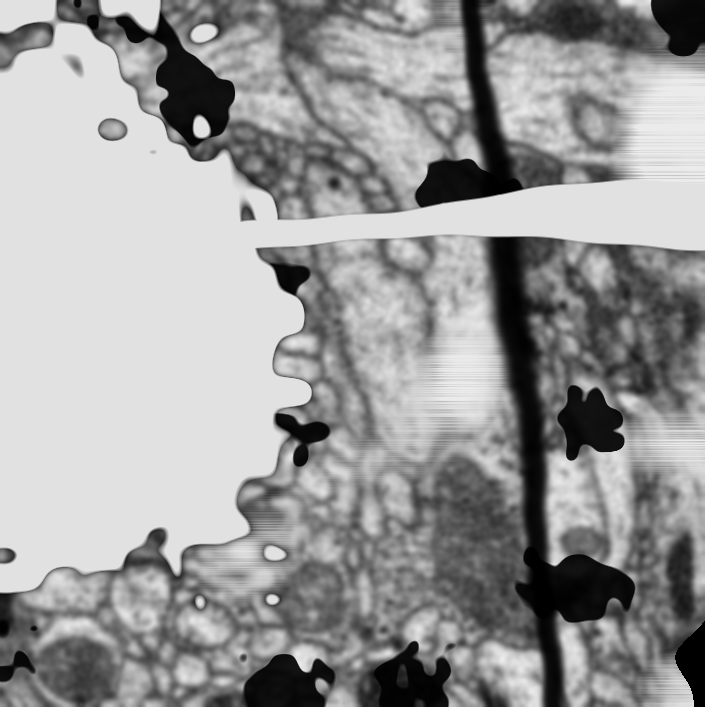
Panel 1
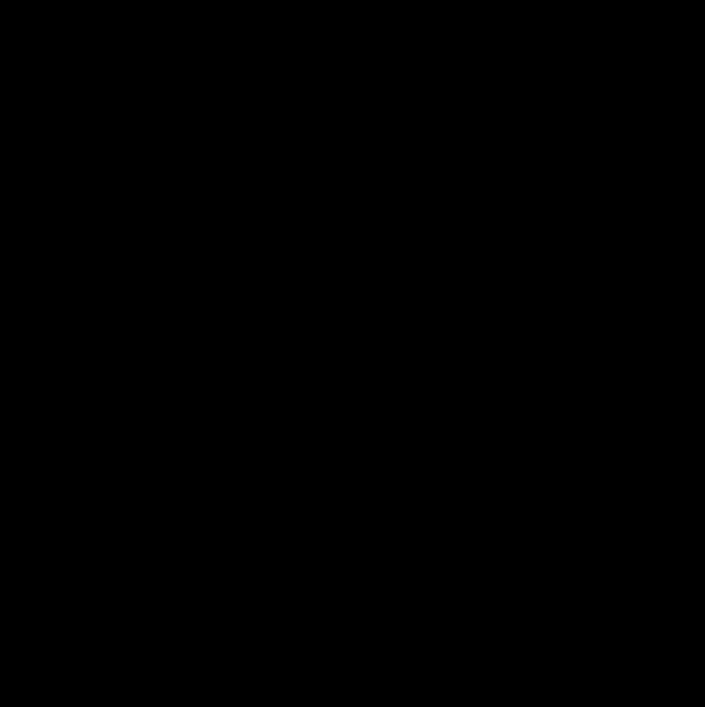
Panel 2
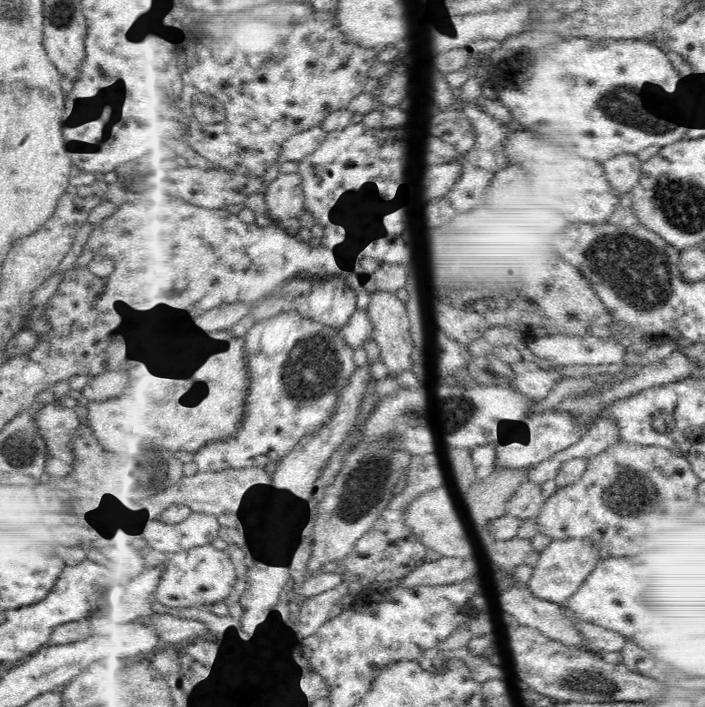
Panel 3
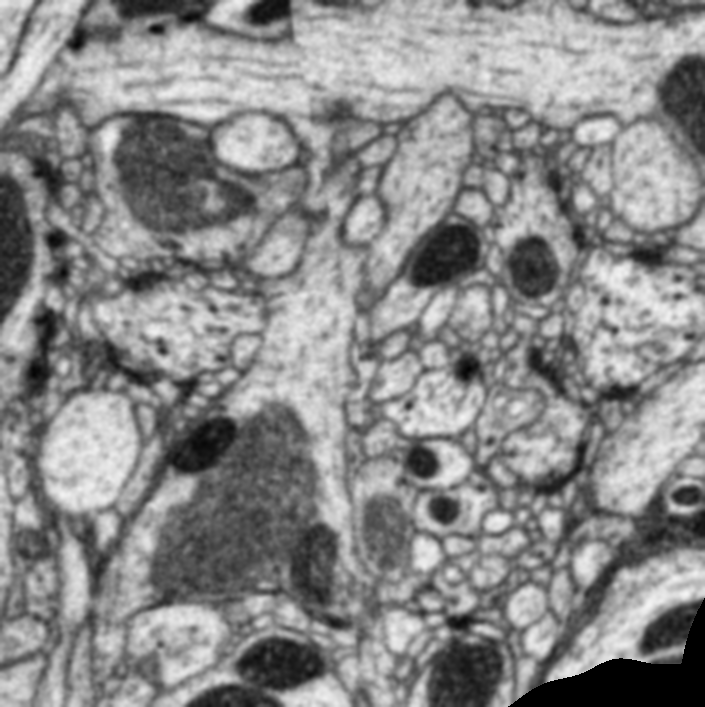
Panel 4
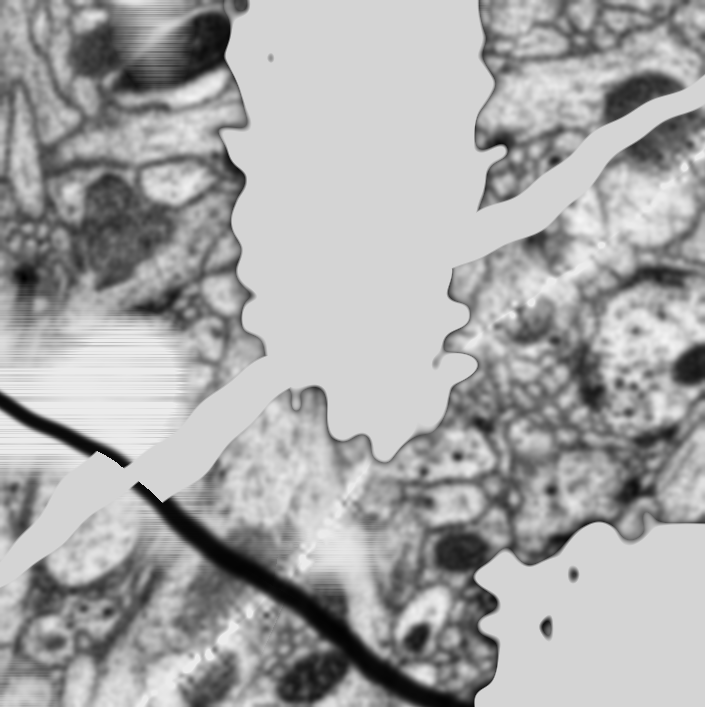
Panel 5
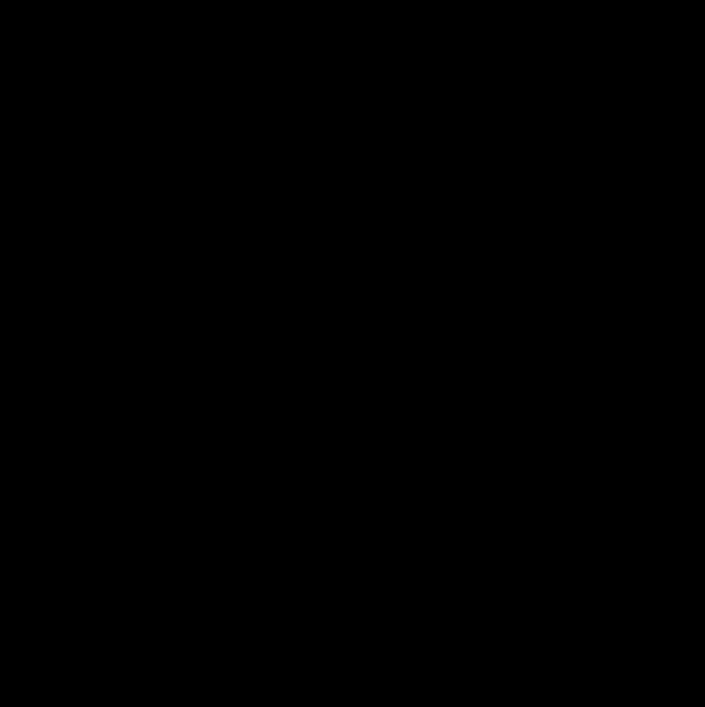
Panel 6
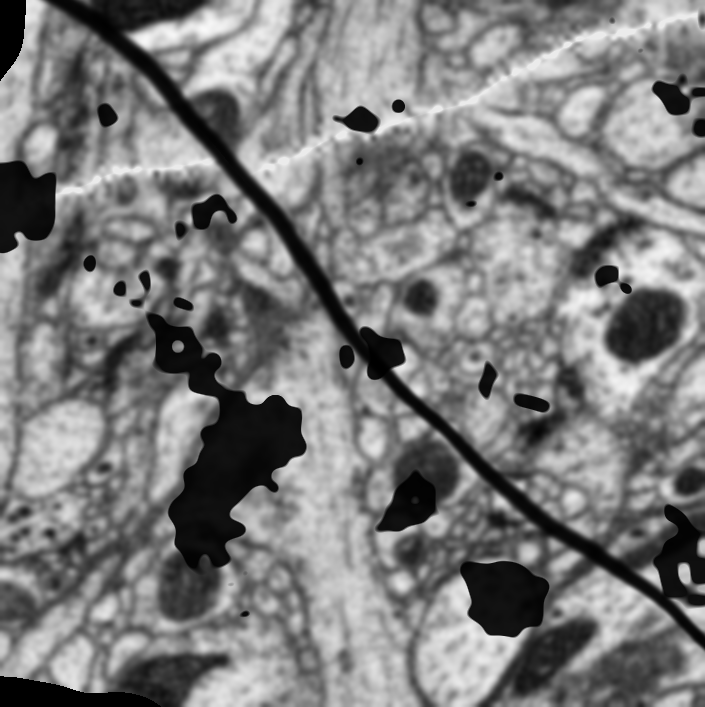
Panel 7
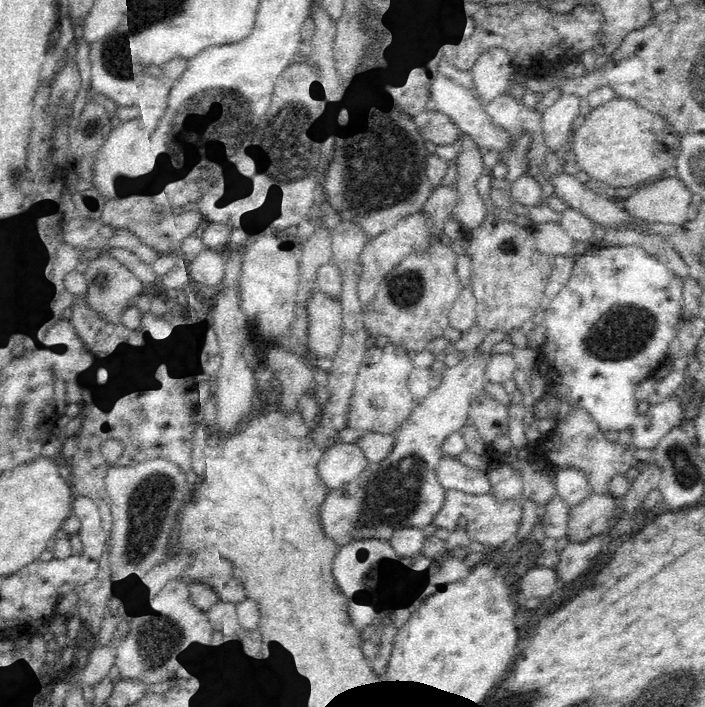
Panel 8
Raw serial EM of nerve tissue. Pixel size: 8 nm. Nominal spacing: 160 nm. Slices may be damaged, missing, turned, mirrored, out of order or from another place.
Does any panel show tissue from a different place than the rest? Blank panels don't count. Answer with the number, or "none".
3

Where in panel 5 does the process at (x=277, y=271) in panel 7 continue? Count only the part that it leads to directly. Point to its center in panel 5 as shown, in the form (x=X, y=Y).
(x=228, y=293)

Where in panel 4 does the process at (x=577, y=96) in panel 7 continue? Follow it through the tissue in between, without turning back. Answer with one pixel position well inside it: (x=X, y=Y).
(x=598, y=172)

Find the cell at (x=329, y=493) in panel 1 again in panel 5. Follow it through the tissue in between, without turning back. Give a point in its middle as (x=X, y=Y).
(x=379, y=507)

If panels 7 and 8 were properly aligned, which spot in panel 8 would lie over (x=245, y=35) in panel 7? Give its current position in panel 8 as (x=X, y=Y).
(x=253, y=41)

